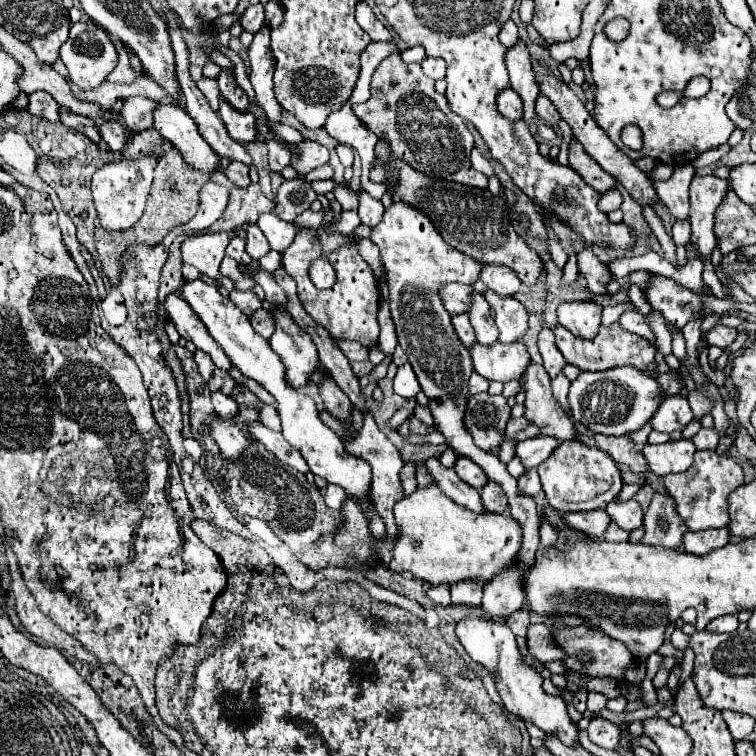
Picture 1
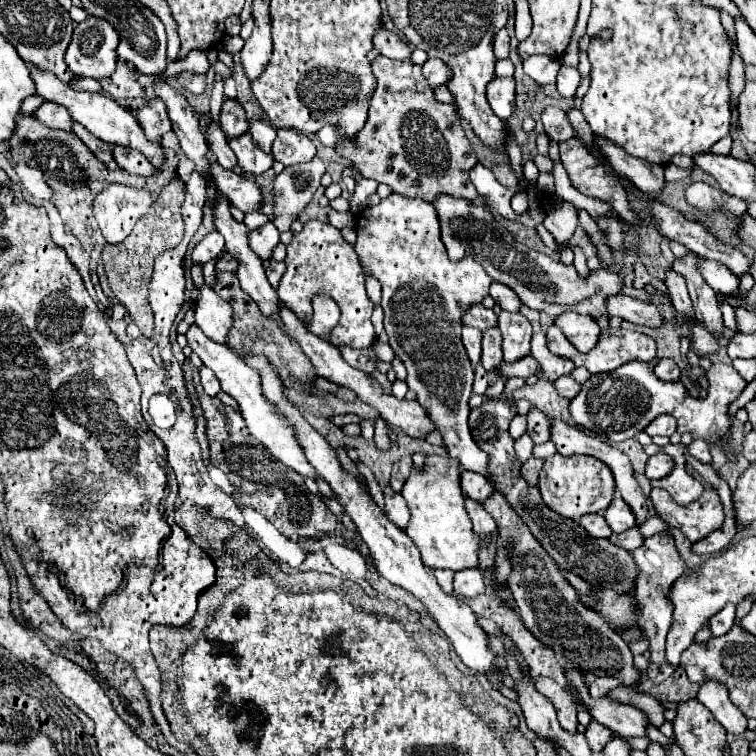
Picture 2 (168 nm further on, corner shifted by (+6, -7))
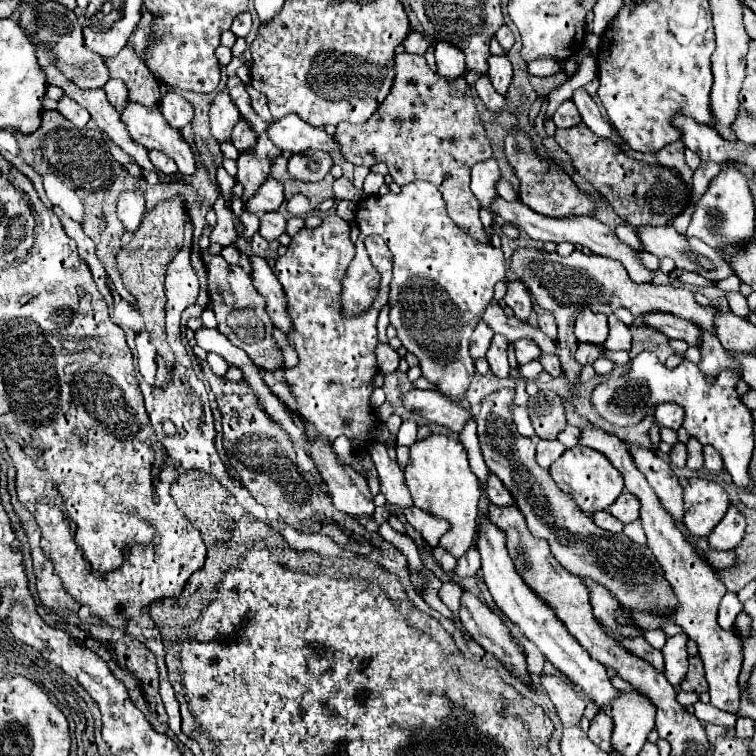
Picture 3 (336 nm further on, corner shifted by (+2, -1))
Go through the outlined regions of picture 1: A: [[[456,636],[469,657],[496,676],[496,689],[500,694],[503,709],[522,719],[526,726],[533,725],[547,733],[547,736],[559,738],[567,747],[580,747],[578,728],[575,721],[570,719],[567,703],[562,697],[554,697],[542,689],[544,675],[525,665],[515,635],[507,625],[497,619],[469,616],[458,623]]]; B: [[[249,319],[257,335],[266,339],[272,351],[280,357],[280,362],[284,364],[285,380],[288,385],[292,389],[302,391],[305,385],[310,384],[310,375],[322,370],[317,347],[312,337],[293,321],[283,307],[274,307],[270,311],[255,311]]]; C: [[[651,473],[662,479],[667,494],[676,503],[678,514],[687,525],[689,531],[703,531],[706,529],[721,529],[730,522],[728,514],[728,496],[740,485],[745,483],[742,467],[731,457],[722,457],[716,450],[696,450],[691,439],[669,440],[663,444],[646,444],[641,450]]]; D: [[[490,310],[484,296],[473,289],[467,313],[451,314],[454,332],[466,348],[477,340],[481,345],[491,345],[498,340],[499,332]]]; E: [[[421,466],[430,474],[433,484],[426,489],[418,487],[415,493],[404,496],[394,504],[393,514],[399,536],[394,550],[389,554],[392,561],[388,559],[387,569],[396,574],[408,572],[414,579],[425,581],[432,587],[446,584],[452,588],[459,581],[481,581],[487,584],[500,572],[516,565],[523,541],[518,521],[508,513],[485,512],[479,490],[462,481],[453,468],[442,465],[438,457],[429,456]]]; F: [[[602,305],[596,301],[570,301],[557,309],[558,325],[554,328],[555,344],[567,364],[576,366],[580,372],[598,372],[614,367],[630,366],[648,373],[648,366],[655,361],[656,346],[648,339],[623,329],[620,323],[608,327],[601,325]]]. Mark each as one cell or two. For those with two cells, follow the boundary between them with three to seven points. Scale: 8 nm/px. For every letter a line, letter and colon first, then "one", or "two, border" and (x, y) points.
A: one
B: two, border (270, 310), (275, 321), (275, 328), (267, 340)
C: two, border (696, 450), (691, 465), (686, 470), (665, 474), (661, 478)
D: two, border (467, 313), (472, 327), (476, 340)
E: two, border (433, 484), (458, 504), (474, 512), (484, 512)
F: two, border (559, 324), (581, 338), (593, 337), (601, 325)

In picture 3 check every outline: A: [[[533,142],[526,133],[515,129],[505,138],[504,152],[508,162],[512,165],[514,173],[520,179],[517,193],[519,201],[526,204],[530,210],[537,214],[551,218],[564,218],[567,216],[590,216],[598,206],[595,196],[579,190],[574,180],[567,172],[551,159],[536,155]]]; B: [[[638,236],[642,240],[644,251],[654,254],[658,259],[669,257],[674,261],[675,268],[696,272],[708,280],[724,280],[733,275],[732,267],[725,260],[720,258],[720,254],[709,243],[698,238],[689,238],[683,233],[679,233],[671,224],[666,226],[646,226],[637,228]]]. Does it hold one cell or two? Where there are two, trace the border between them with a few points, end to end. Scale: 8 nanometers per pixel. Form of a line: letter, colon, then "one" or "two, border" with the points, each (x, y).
A: one
B: one

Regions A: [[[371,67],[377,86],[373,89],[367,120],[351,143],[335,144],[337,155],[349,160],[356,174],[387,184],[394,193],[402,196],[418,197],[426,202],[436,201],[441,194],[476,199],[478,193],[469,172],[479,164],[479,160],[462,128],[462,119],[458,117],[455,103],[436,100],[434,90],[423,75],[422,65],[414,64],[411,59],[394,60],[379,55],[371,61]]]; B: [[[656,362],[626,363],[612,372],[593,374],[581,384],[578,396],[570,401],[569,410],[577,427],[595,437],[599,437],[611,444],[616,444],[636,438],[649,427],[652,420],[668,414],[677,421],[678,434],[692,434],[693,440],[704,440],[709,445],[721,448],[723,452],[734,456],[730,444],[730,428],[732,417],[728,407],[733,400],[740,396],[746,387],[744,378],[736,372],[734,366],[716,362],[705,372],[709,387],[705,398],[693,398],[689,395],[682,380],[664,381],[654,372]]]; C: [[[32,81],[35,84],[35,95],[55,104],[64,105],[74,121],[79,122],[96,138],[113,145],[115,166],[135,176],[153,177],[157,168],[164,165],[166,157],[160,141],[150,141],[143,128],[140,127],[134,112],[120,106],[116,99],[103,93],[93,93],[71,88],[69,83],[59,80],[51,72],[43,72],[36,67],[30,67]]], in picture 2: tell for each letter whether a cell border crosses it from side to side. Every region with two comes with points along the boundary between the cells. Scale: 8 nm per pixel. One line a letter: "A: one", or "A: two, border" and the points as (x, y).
A: one
B: one
C: two, border (113, 146), (124, 145), (137, 149), (156, 168)

